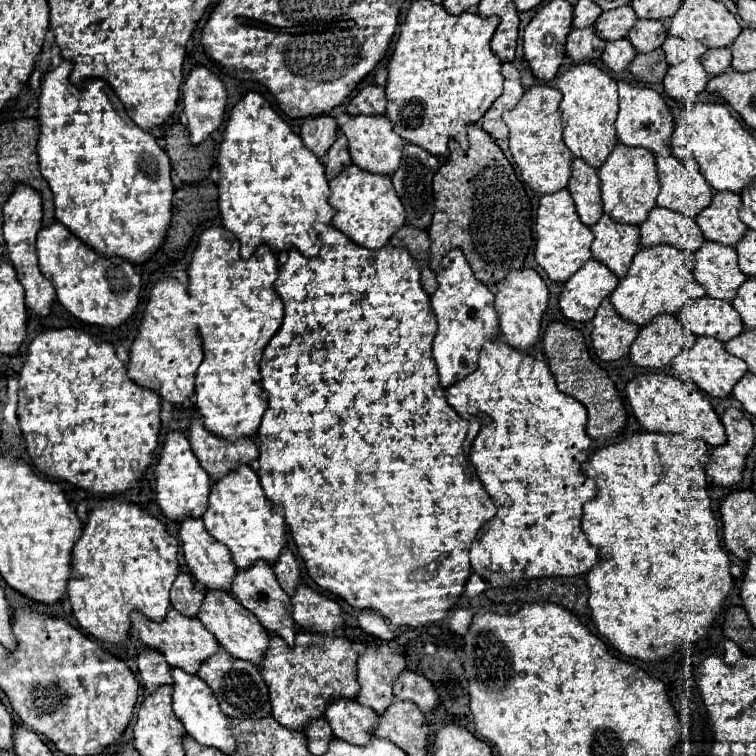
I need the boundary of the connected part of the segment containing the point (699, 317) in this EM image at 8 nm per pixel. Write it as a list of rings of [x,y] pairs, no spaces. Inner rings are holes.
[[[702,297],[692,305],[686,305],[678,313],[678,321],[692,335],[714,337],[722,343],[738,337],[744,331],[740,315],[734,311],[732,303],[712,297]]]

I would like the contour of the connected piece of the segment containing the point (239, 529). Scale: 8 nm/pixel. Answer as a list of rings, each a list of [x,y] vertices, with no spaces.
[[[242,465],[214,483],[210,491],[210,507],[202,519],[206,531],[230,549],[238,569],[250,569],[260,559],[272,565],[272,561],[280,557],[280,549],[286,547],[286,523],[282,511],[278,511],[278,507],[264,495],[258,475],[248,465]]]

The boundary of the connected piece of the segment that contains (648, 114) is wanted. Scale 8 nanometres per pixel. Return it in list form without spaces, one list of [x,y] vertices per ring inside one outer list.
[[[626,81],[618,83],[618,93],[620,93],[620,111],[616,119],[618,139],[628,147],[650,149],[654,155],[660,155],[664,149],[668,149],[668,141],[674,131],[674,119],[664,99],[650,87],[636,87]]]

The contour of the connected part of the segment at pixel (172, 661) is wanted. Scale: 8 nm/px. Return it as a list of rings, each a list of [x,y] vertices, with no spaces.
[[[170,609],[168,615],[166,615],[166,621],[162,623],[154,623],[150,619],[146,619],[142,613],[134,611],[132,613],[132,627],[136,629],[140,641],[150,647],[150,649],[156,649],[164,655],[166,663],[170,667],[178,667],[178,669],[184,669],[186,673],[190,675],[196,675],[200,665],[212,657],[216,651],[218,651],[218,641],[216,637],[212,637],[212,633],[200,623],[200,619],[190,619],[190,617],[184,617],[182,613],[178,613],[176,609]]]

